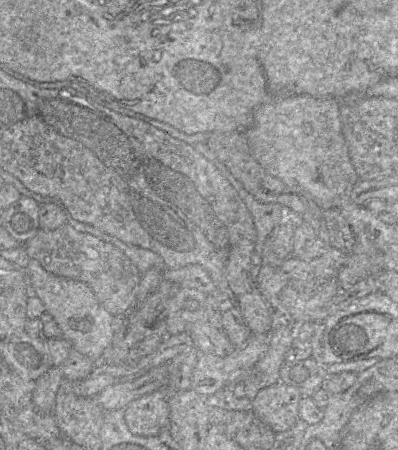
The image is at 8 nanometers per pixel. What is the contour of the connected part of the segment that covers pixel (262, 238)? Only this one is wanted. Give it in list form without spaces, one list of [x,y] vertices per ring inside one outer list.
[[[207,143],[194,144],[195,149],[207,160],[212,162],[223,176],[232,184],[240,198],[249,210],[256,230],[256,242],[254,252],[261,254],[264,243],[272,230],[281,223],[283,219],[282,206],[278,203],[264,203],[257,200],[249,193],[242,183],[238,181],[228,168],[217,158],[215,153],[208,147]]]

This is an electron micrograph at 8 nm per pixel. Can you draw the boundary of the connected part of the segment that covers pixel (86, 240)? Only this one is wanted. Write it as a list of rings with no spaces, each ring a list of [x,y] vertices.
[[[66,222],[54,230],[38,229],[25,246],[29,258],[39,261],[48,272],[86,283],[103,308],[113,316],[125,314],[135,307],[142,274],[112,241],[78,231]]]

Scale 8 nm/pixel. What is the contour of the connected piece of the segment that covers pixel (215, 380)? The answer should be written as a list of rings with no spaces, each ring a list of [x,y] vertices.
[[[269,333],[252,334],[243,347],[234,349],[234,351],[230,355],[225,357],[220,357],[213,354],[200,355],[197,365],[193,371],[191,389],[193,389],[201,396],[208,397],[224,389],[229,383],[243,383],[236,381],[240,377],[246,377],[249,374],[250,370],[255,366],[255,364],[263,357],[268,349],[268,337]]]

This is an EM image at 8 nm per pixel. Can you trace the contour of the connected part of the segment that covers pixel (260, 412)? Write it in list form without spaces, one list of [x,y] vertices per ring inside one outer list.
[[[278,382],[260,390],[252,400],[251,411],[275,433],[290,430],[299,420],[299,390]]]

